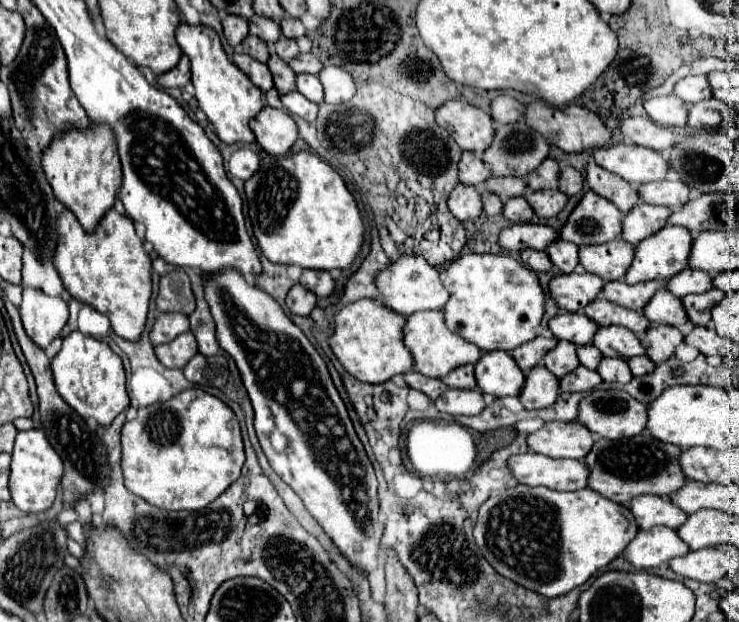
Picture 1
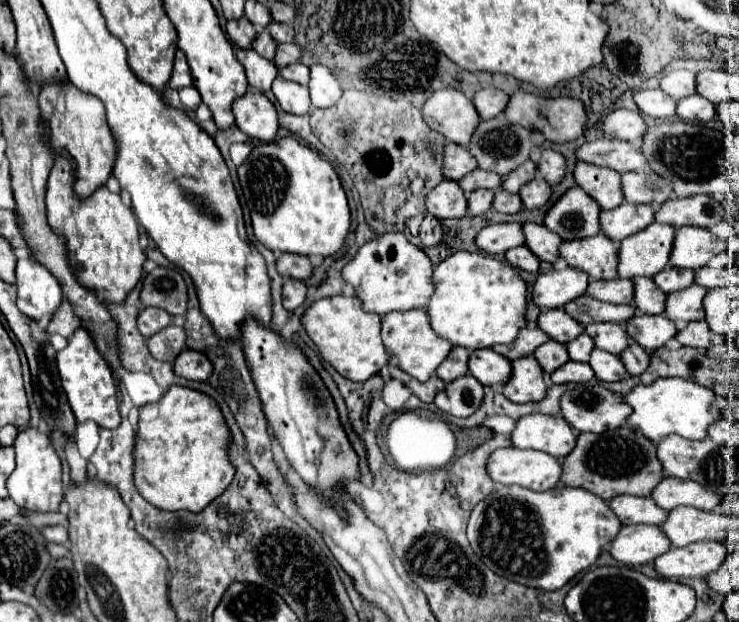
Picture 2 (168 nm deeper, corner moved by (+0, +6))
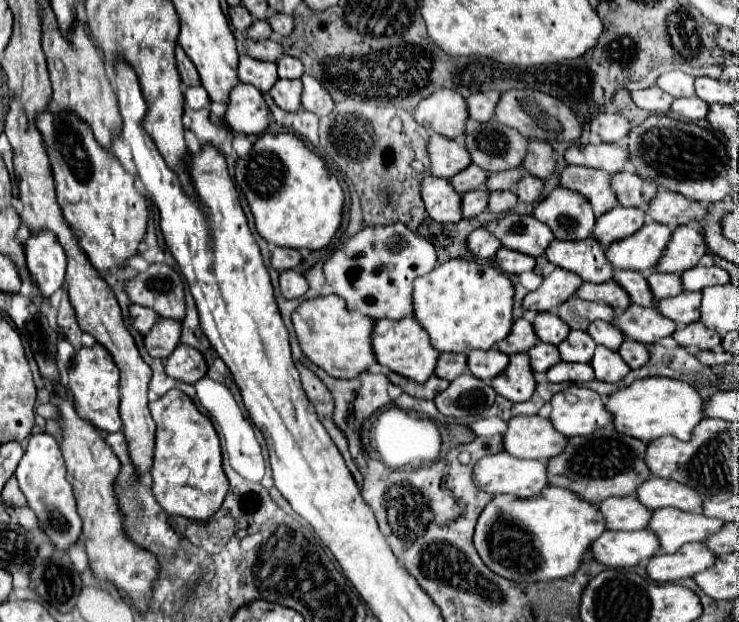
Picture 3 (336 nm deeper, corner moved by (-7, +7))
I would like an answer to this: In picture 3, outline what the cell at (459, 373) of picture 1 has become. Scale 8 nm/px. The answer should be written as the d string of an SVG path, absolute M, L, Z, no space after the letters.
M444 352L440 358L438 358L438 364L436 364L436 376L452 382L454 378L458 378L460 374L466 372L466 354L452 354L452 352Z

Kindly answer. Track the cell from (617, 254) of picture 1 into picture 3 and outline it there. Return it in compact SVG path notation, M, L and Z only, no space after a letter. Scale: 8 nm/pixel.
M594 238L568 242L552 240L544 254L552 264L576 272L584 282L602 284L614 276L614 268L606 258L606 248Z

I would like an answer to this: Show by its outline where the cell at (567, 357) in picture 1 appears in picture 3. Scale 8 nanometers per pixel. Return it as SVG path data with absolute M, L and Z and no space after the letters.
M538 342L534 348L528 350L528 354L530 354L530 364L534 374L544 374L546 370L550 370L554 364L562 360L558 348L546 342Z

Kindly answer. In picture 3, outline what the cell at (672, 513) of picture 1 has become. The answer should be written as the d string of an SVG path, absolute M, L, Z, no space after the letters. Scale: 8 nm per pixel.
M636 496L606 498L600 502L600 510L610 530L642 530L646 528L646 520L650 520L650 510L642 508Z

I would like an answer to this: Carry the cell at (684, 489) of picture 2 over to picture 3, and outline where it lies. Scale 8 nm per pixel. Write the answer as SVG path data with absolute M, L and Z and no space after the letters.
M652 476L636 490L636 498L650 510L654 508L680 508L688 512L702 512L702 496L694 492L694 488L686 488L686 484L678 484L676 480Z

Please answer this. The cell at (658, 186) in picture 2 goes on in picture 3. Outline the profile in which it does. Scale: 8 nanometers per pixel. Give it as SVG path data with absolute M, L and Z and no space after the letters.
M626 168L612 176L612 188L616 192L618 204L646 208L650 200L658 194L658 184L652 180L642 180L632 168Z

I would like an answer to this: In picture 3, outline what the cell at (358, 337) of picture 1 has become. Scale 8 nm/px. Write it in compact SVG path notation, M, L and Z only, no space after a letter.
M318 296L312 300L304 300L298 310L292 314L294 330L298 334L298 342L302 352L320 368L324 368L330 376L336 378L354 378L370 368L376 362L374 348L370 346L370 334L374 328L374 320L362 316L362 312L354 312L346 308L346 302L336 296Z

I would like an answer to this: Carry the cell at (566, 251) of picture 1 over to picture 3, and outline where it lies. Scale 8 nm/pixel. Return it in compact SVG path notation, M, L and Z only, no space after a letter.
M510 212L486 224L486 230L498 236L502 246L534 258L542 256L548 244L554 240L554 232L550 232L546 224L534 220L534 216L518 216L516 212Z

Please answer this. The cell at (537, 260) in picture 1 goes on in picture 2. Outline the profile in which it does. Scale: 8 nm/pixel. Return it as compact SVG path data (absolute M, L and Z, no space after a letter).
M525 245L509 249L505 253L505 261L509 265L513 265L513 267L517 267L521 271L529 271L529 273L537 273L537 269L539 269L539 259Z

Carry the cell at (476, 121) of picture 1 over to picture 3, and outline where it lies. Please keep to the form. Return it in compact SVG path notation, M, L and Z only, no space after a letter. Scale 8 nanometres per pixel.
M442 88L418 104L414 118L418 120L418 124L436 134L458 138L466 132L466 100L458 92Z

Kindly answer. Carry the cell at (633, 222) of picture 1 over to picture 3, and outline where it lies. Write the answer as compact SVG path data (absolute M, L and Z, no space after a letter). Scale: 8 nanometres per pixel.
M616 206L596 220L594 238L600 240L600 244L610 246L612 242L618 242L618 240L638 232L646 224L646 220L648 220L648 216L642 208Z

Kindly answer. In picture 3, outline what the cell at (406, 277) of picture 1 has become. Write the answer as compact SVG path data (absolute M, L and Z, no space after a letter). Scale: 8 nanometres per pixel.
M398 222L376 228L366 226L360 230L332 254L332 258L324 264L324 274L334 292L348 302L350 310L360 310L374 320L398 320L414 314L414 280L434 268L434 246Z

